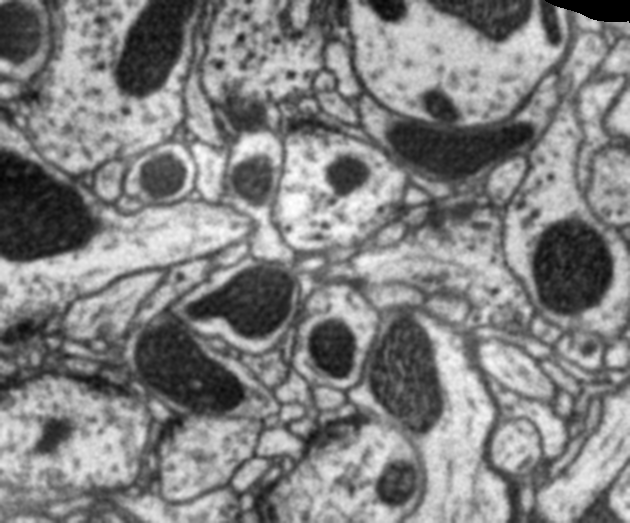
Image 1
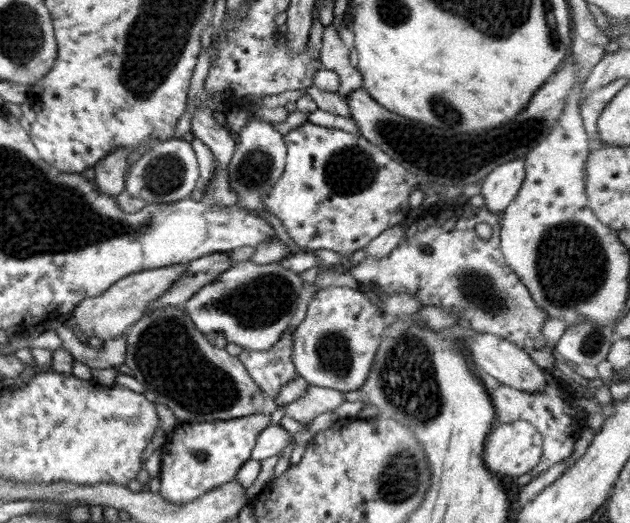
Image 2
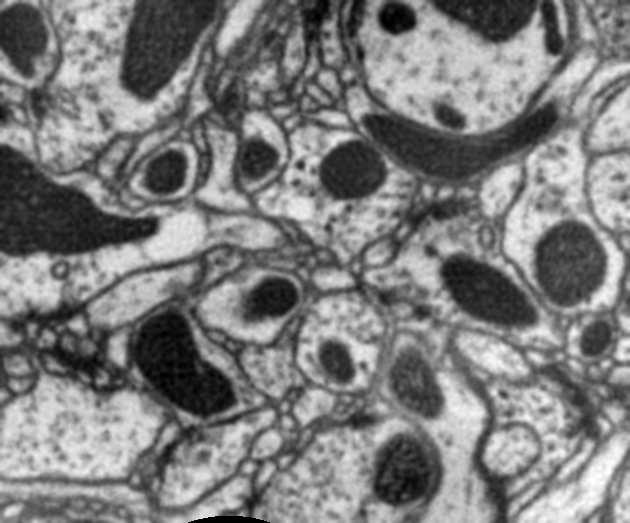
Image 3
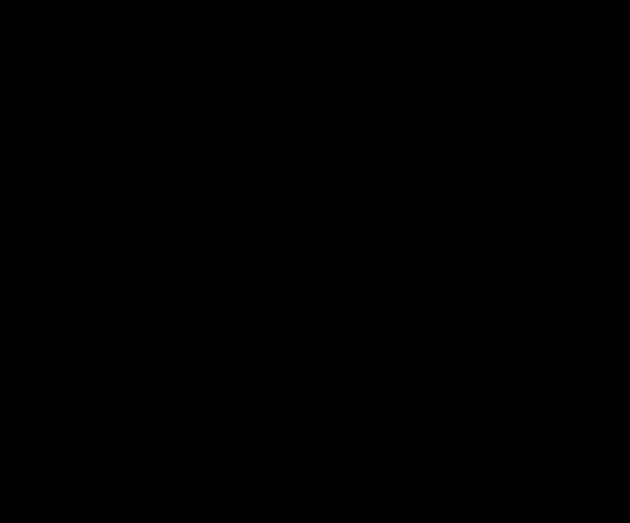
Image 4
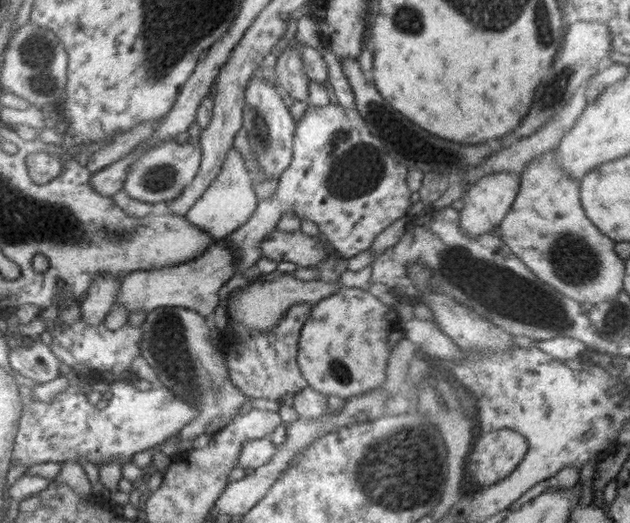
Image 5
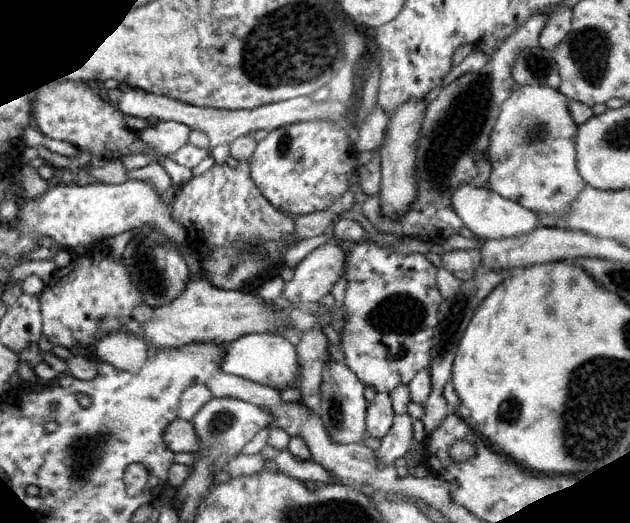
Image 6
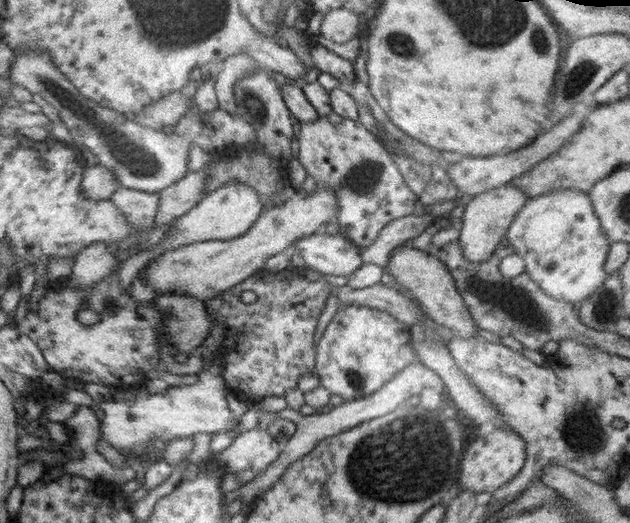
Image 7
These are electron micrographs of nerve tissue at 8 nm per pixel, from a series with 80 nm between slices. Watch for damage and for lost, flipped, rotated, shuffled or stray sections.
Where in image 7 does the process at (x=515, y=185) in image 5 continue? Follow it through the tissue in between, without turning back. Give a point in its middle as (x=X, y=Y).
(x=489, y=215)

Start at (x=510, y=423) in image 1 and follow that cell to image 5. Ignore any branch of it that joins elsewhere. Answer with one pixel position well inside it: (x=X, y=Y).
(x=495, y=456)

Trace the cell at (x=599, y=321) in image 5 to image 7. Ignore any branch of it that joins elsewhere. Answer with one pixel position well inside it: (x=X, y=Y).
(x=601, y=311)

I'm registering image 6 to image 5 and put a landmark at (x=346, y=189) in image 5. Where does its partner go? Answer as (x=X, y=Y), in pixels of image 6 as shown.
(x=380, y=308)

